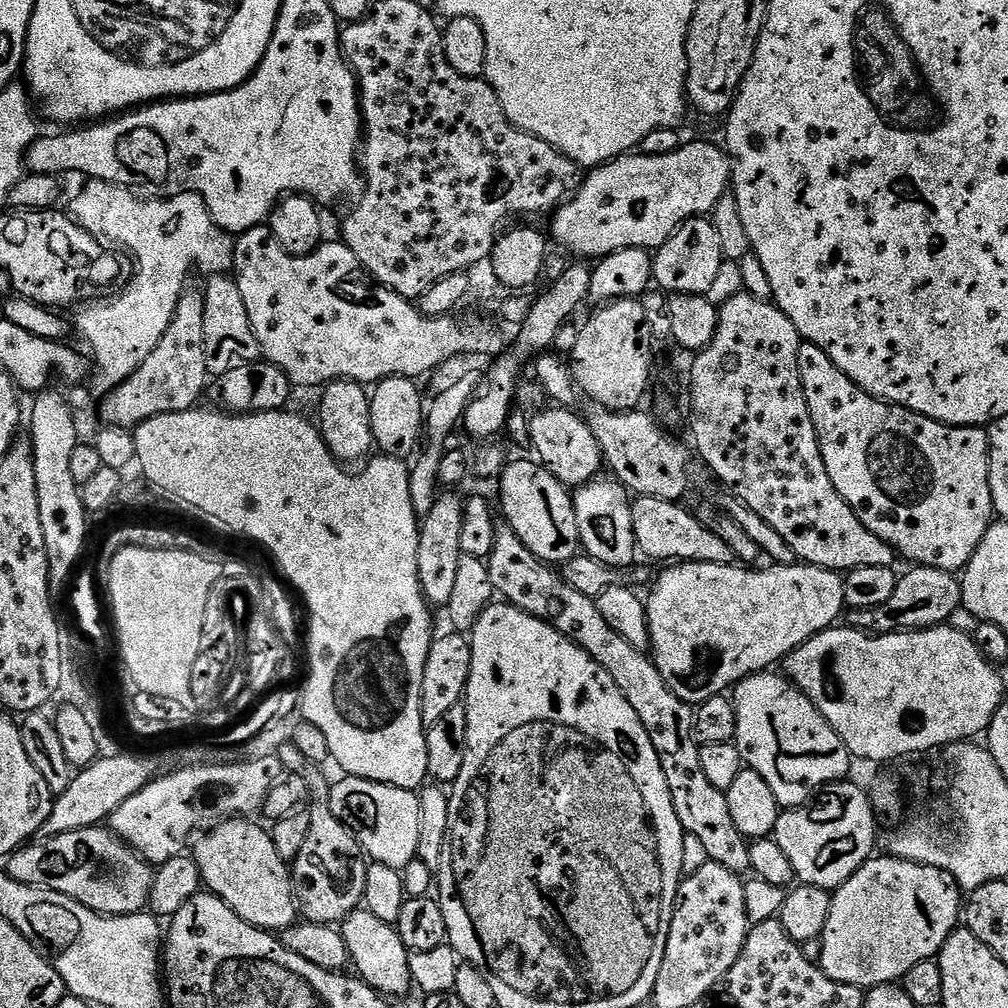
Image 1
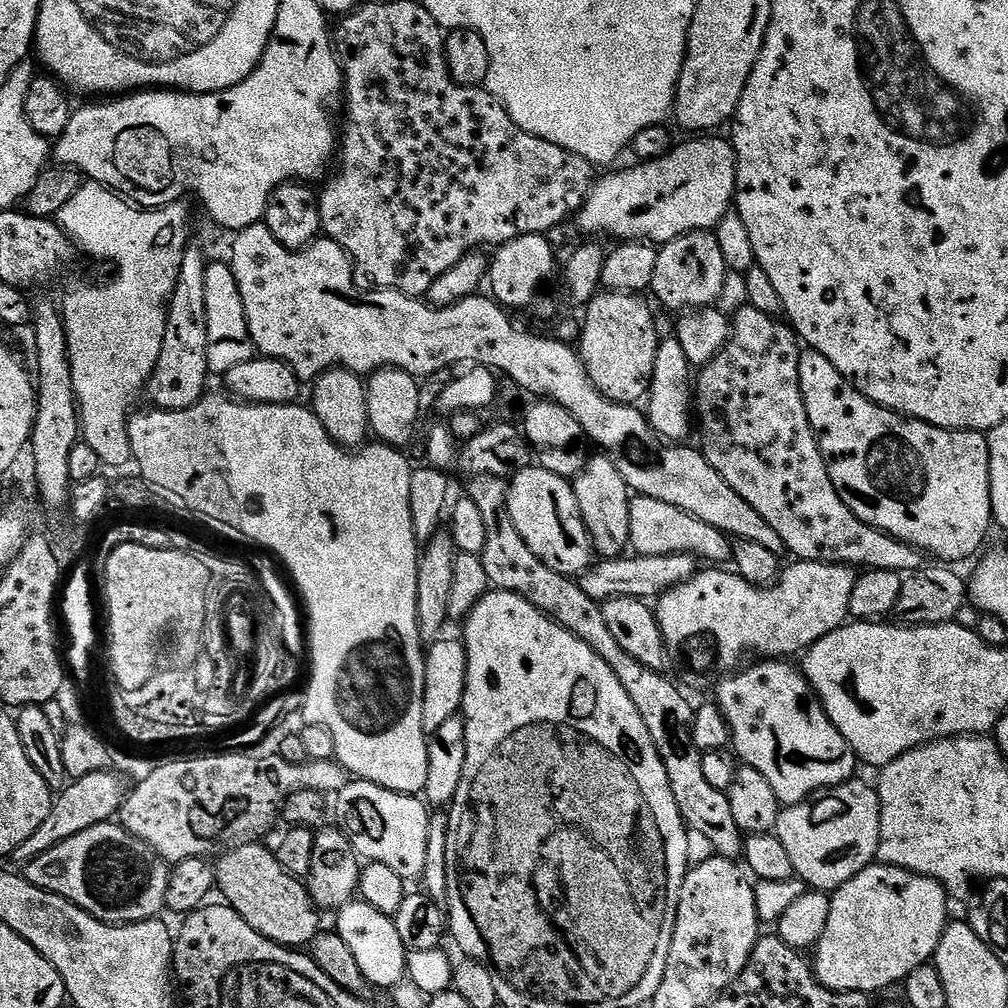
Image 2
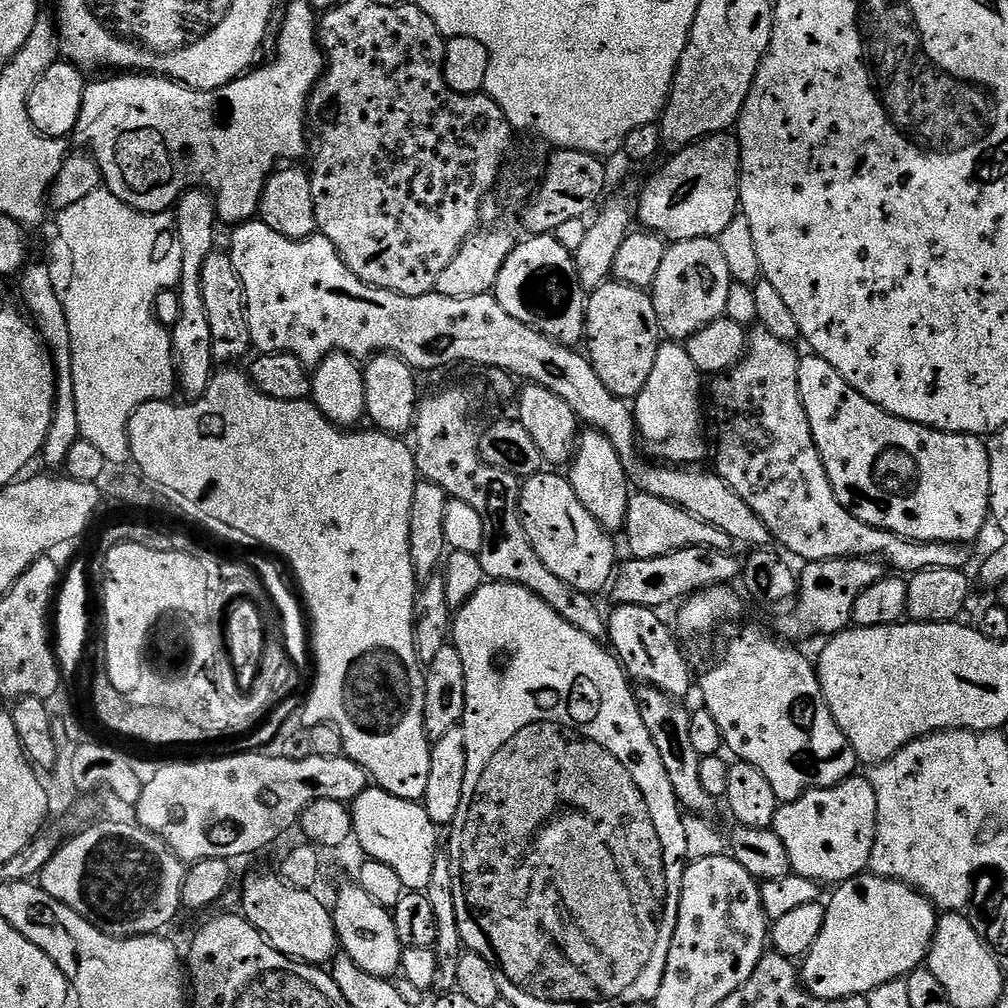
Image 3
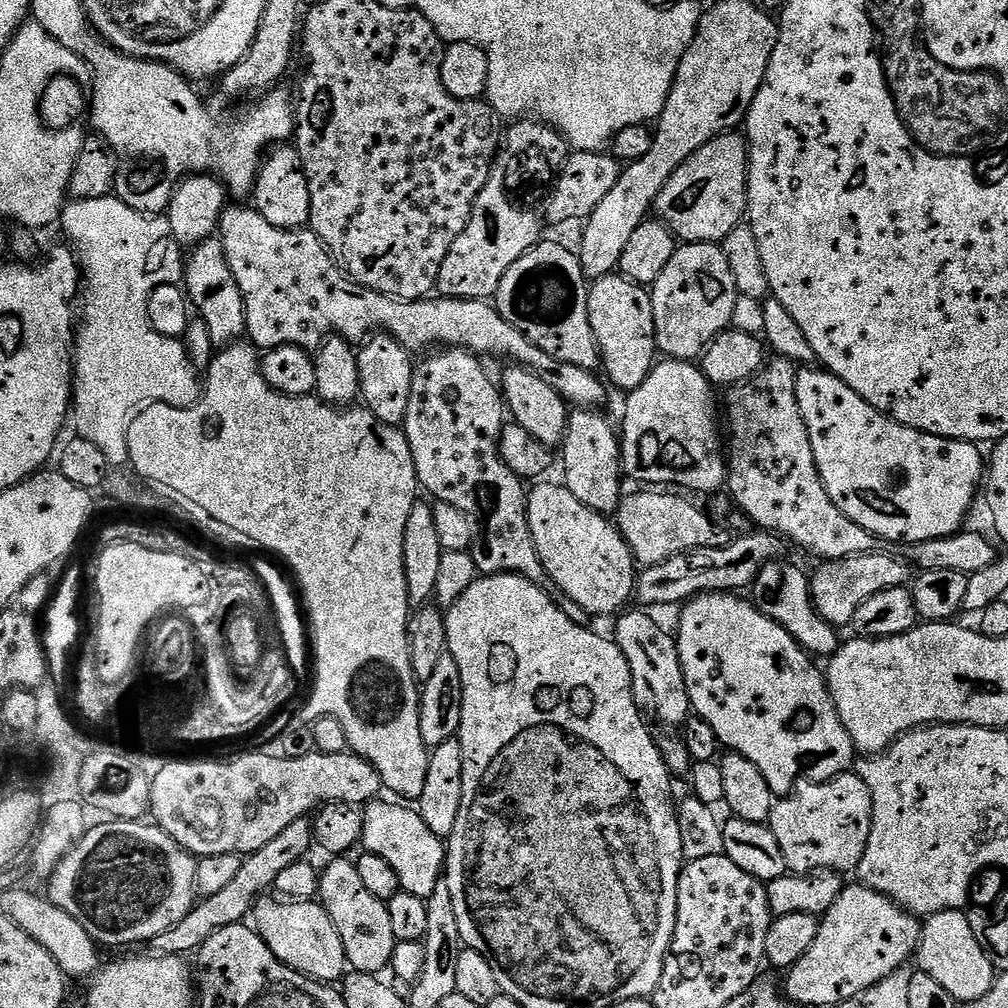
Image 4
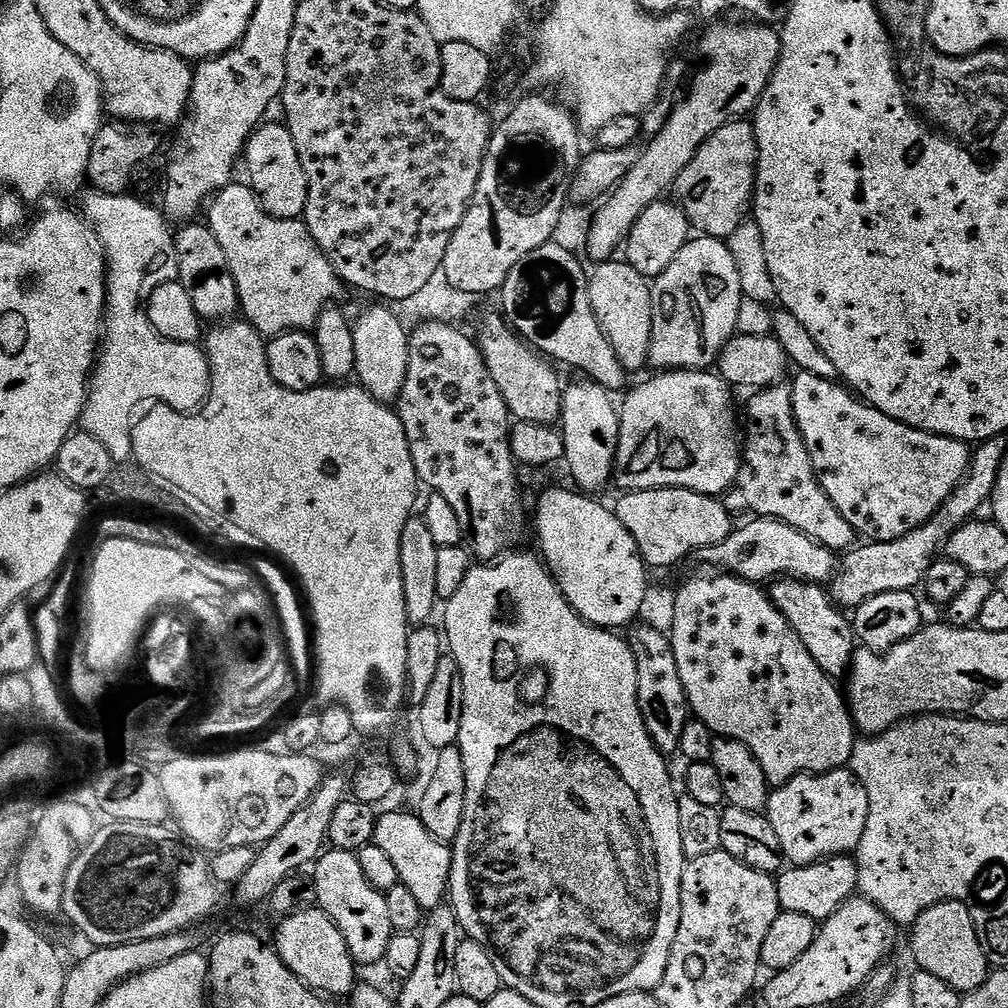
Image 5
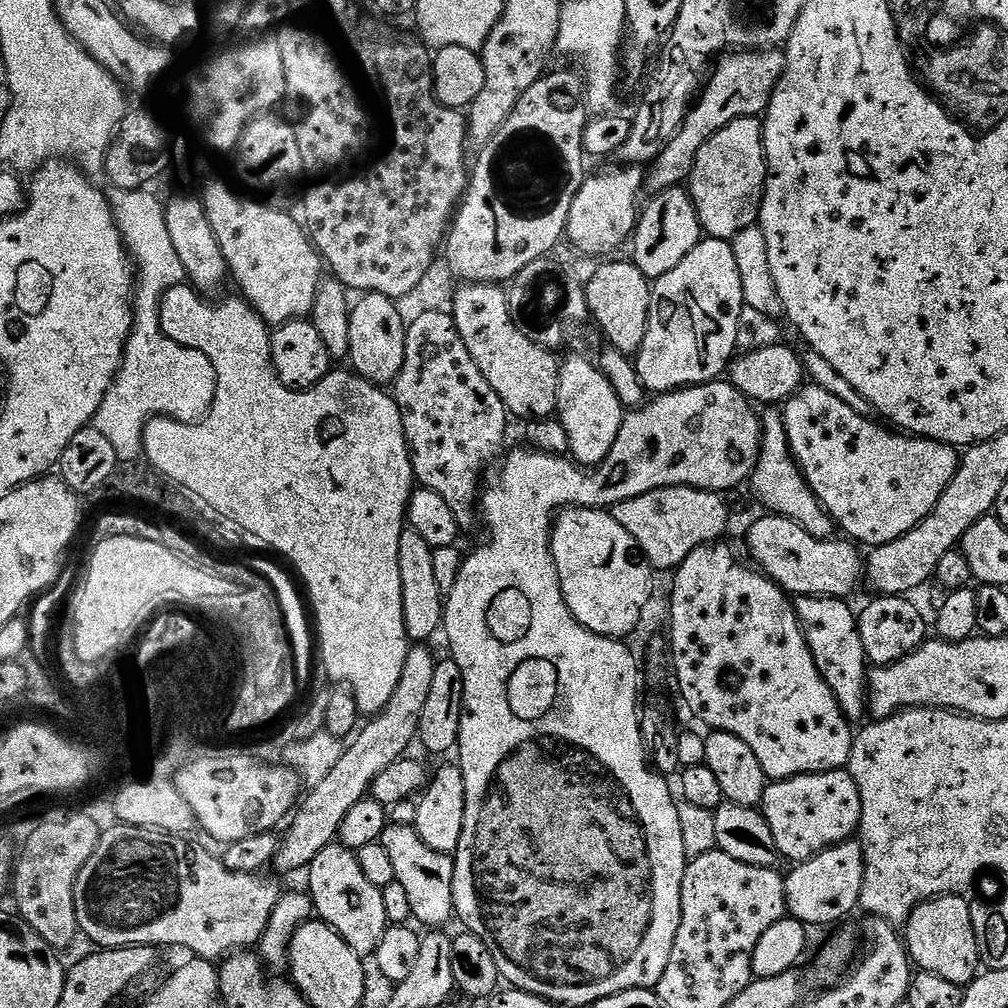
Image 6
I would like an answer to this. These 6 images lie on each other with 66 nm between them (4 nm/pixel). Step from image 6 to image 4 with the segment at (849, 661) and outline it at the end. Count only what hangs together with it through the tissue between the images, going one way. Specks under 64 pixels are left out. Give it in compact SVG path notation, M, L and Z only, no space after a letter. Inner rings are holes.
M777 558L774 560L767 560L762 566L762 570L758 570L756 580L750 586L750 596L754 601L756 608L762 610L764 614L769 616L774 622L778 622L795 640L800 644L800 647L805 652L811 654L813 657L830 658L840 648L842 643L842 636L839 636L837 625L828 624L827 621L820 616L820 611L816 608L815 602L812 600L812 586L810 583L809 573L803 572L796 564L783 564L783 559Z

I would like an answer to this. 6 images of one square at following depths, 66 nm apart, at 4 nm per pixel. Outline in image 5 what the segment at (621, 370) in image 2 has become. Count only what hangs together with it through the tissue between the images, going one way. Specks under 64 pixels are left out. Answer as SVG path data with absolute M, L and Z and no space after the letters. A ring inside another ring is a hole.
M613 258L595 265L588 277L588 297L594 310L594 318L600 323L601 330L606 334L610 346L614 346L614 354L618 354L618 362L630 374L636 374L640 367L648 364L650 352L650 334L652 333L652 284L649 277L638 274L634 266L623 259Z

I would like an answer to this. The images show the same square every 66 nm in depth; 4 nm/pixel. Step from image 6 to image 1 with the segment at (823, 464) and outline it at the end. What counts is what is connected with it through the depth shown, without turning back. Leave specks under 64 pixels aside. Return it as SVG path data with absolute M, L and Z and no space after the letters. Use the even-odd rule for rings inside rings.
M804 342L798 350L798 374L802 378L802 390L806 398L806 406L810 410L810 418L814 422L814 430L818 438L818 446L822 450L822 462L826 462L826 474L830 474L830 482L834 482L834 490L842 494L842 498L854 510L854 514L882 542L886 542L896 551L897 557L904 556L913 565L921 568L937 568L956 574L967 568L970 558L978 550L986 530L994 523L994 509L992 507L992 495L990 494L990 482L988 481L988 433L983 427L959 428L953 424L943 424L937 420L926 418L917 412L911 412L909 408L903 408L897 404L889 404L887 400L879 400L877 396L871 396L864 392L851 380L818 346Z

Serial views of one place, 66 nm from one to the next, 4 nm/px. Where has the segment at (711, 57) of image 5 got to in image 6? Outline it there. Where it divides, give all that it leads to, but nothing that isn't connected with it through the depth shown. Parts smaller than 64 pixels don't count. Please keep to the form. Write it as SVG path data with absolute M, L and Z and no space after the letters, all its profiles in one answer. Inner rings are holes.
M736 50L721 55L718 63L720 65L716 69L711 69L712 77L709 80L707 77L698 99L689 107L688 116L678 134L674 134L672 141L660 151L658 158L647 169L646 184L653 193L683 185L692 173L698 150L702 150L710 137L722 130L722 126L738 118L759 117L768 111L772 92L784 73L786 58L780 50Z

